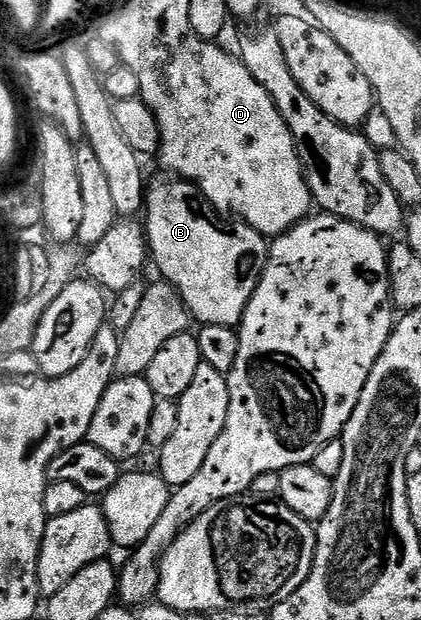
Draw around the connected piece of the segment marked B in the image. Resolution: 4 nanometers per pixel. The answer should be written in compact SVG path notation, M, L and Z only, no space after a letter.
M160 176L148 182L143 206L143 228L149 242L152 264L157 264L161 272L158 274L177 288L189 309L190 318L198 326L240 326L247 311L247 303L251 303L251 295L255 295L255 287L265 270L270 242L246 221L226 219L218 213L216 207L197 190L196 185L189 184L181 177Z

